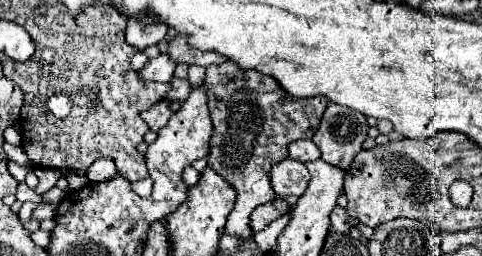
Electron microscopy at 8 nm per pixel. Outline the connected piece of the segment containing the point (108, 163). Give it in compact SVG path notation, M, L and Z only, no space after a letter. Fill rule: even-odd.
M99 158L99 160L95 160L93 166L89 166L87 172L89 172L87 176L89 176L91 182L105 182L105 180L115 178L115 174L117 174L115 164L113 164L111 158Z

